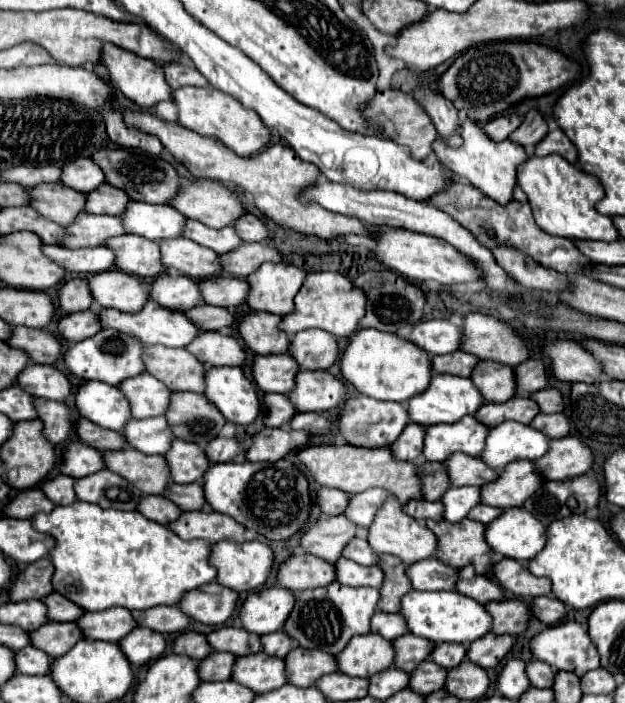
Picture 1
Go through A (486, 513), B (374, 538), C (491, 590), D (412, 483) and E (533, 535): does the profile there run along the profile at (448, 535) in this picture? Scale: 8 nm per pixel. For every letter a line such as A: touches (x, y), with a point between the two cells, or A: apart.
A: touches (476, 520)
B: touches (434, 536)
C: touches (473, 569)
D: apart
E: touches (485, 540)

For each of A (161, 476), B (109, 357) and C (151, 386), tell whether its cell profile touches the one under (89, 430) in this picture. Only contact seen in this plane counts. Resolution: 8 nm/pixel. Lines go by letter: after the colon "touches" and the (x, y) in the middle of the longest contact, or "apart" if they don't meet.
A: touches (114, 450)
B: apart
C: apart

